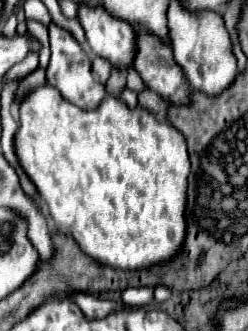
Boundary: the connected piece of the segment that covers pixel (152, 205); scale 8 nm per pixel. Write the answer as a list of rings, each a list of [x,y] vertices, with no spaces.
[[[42,86],[42,88],[36,88],[30,94],[26,94],[26,98],[20,102],[20,126],[16,132],[16,154],[18,154],[18,160],[24,168],[24,172],[28,174],[28,178],[36,184],[40,200],[48,206],[50,218],[56,222],[58,232],[70,234],[78,242],[80,250],[86,256],[90,256],[92,260],[96,260],[98,264],[120,268],[120,270],[144,270],[154,264],[168,262],[182,252],[182,244],[186,240],[186,214],[184,212],[186,212],[190,158],[188,158],[184,136],[170,122],[158,120],[152,112],[148,112],[140,106],[132,110],[116,98],[104,98],[96,110],[80,110],[78,106],[72,106],[70,102],[62,100],[58,96],[58,90],[54,90],[52,86]]]

